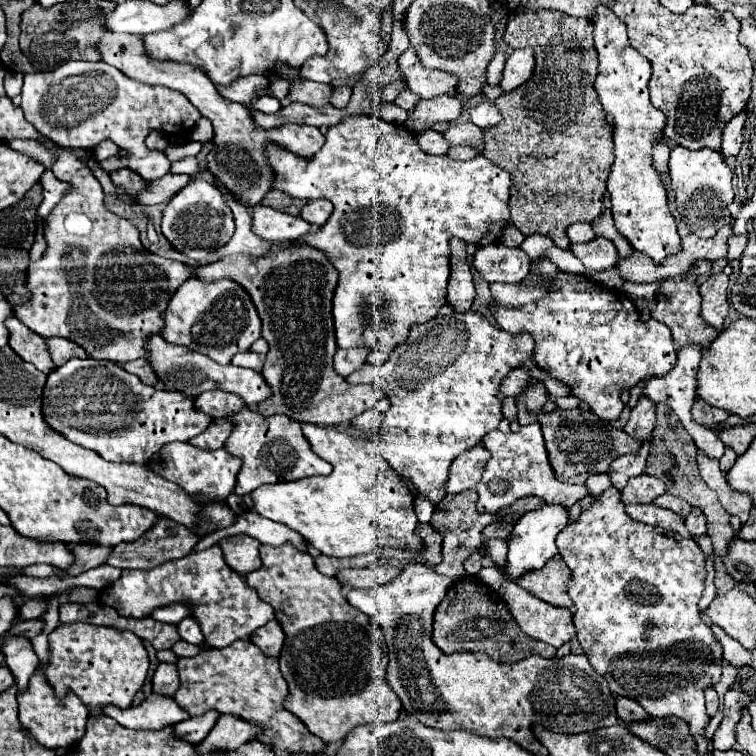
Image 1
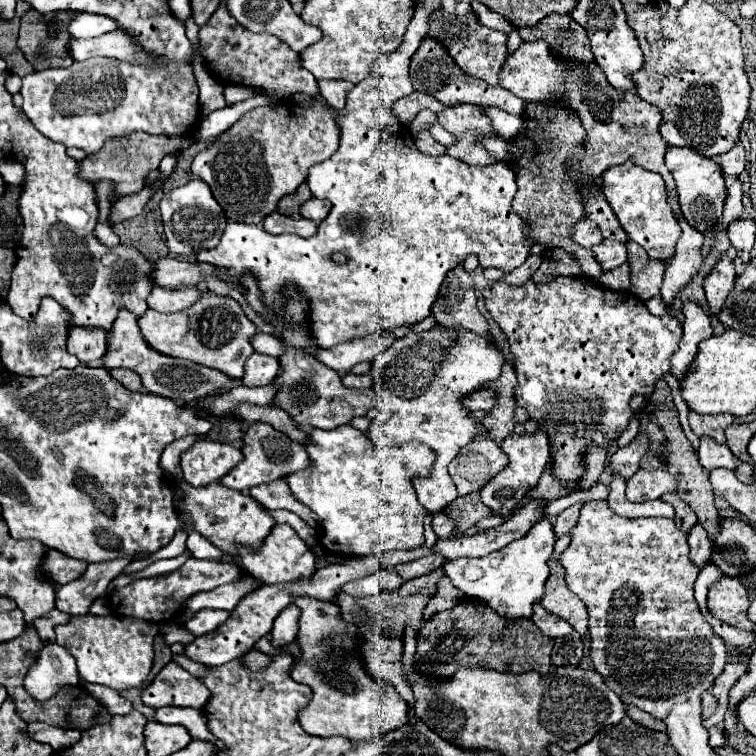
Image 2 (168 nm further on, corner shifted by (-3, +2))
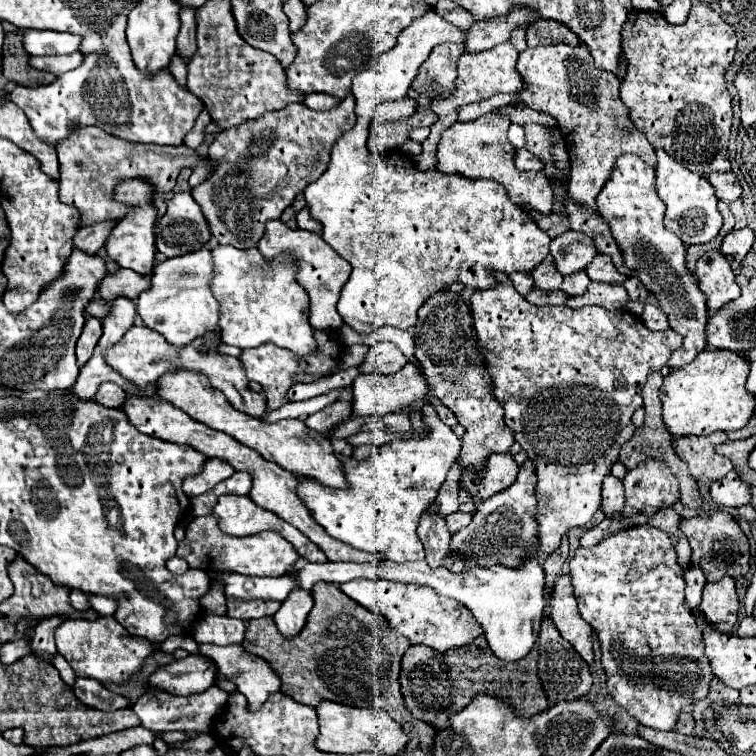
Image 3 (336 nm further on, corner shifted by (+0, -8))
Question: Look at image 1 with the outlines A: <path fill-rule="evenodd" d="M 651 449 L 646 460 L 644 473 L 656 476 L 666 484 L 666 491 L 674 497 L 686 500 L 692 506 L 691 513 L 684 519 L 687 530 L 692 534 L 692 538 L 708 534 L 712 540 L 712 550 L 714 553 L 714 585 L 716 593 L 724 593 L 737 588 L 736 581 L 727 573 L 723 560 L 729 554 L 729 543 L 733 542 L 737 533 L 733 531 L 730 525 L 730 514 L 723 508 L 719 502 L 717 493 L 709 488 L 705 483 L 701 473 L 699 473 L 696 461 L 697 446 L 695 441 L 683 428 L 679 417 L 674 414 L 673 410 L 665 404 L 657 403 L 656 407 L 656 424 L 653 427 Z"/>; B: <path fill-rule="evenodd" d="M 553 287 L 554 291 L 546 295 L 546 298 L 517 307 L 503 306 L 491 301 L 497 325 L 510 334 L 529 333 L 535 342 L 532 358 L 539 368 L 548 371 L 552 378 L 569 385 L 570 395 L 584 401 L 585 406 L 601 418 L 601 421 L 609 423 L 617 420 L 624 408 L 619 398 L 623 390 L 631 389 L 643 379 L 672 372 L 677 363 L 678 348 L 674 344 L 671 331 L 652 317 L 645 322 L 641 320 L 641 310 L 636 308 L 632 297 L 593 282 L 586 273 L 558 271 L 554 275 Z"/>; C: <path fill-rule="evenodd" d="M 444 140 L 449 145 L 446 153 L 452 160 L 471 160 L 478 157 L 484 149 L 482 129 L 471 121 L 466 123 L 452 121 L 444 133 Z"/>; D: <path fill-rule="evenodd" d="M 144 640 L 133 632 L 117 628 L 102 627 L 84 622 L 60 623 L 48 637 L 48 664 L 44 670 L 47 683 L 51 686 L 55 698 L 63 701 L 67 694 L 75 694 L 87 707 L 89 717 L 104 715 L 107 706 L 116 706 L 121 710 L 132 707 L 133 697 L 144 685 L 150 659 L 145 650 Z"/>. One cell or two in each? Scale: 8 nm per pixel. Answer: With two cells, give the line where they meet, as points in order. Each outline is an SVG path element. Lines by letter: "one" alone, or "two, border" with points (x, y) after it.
A: two, border (692, 507), (696, 506), (704, 514), (706, 532)
B: one
C: two, border (449, 147), (458, 144), (468, 144), (480, 152)
D: one

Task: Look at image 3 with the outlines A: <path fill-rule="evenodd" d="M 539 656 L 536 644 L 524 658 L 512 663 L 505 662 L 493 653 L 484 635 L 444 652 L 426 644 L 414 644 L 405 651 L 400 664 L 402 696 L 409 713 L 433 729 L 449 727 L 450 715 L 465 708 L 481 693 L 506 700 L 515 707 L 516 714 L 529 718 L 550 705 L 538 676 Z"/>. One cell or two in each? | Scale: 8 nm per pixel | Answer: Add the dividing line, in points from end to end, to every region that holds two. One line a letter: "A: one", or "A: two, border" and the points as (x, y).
A: one

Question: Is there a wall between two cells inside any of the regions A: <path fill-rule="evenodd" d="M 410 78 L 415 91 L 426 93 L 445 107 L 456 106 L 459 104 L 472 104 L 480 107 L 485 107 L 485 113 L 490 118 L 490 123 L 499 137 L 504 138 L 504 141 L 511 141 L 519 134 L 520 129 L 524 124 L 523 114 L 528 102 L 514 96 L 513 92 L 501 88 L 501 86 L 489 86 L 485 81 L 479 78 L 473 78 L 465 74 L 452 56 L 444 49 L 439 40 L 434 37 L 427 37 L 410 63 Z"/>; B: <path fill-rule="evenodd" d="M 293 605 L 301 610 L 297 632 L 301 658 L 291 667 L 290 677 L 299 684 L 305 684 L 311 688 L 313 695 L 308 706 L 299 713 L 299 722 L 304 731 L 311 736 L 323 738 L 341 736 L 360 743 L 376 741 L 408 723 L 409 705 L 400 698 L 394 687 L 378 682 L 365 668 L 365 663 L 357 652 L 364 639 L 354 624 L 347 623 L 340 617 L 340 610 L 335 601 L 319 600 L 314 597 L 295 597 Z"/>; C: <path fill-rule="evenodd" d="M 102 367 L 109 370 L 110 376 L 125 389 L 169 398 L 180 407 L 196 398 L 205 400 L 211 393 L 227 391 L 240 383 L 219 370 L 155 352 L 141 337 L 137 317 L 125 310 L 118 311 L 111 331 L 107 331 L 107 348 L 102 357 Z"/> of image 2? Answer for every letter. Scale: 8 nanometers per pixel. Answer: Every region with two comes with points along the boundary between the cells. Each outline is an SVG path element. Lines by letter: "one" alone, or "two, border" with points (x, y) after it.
A: two, border (485, 107), (494, 106), (504, 109), (511, 114), (522, 115)
B: one
C: two, border (109, 371), (112, 368), (118, 367), (131, 369), (139, 377), (141, 385), (146, 391)

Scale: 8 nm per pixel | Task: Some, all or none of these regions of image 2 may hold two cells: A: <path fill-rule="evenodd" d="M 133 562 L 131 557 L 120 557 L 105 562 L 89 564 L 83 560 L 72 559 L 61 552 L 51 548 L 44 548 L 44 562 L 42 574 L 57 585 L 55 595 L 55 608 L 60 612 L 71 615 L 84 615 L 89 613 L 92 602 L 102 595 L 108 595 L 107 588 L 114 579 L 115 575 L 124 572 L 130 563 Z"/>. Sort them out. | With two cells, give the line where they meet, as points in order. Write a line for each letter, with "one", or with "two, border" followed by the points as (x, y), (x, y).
A: two, border (88, 565), (76, 579), (72, 579), (57, 587)

